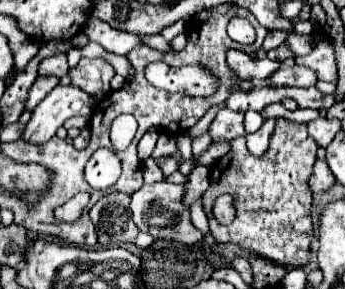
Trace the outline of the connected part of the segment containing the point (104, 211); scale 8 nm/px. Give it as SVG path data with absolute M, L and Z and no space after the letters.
M124 192L104 194L90 208L90 220L96 226L98 242L104 248L134 242L134 238L140 232L132 222L130 196Z

